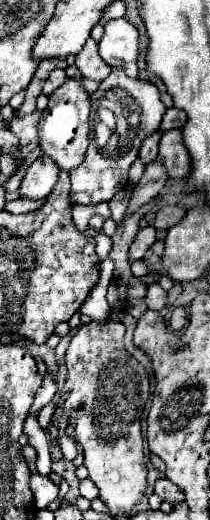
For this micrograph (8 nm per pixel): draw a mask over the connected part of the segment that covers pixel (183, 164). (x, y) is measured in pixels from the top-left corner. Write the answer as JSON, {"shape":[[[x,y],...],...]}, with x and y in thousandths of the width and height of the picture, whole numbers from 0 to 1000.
{"shape":[[[862,250],[776,254],[757,277],[757,304],[776,308],[805,342],[890,342],[910,335],[910,300],[871,277]]]}

